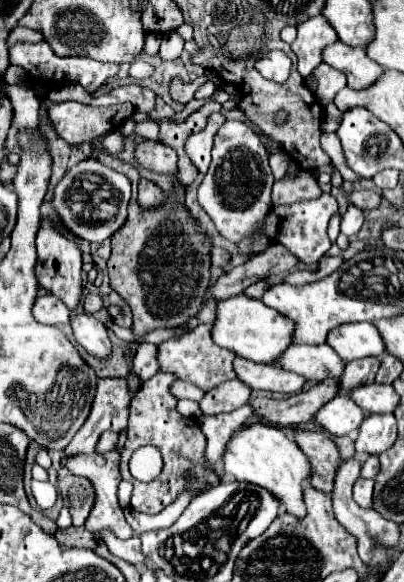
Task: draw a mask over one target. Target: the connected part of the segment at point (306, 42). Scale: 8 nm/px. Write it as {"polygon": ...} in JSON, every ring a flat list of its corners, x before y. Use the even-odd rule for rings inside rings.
{"polygon":[[315,16,297,26,297,38,291,48,299,60,299,74,303,78,307,78,321,64,323,48,335,40,337,32,323,16]]}

